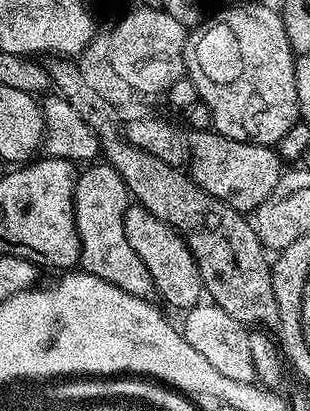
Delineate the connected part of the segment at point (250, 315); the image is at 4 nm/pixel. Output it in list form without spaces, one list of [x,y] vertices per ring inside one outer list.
[[[52,56],[45,66],[54,92],[64,97],[77,110],[77,115],[93,127],[106,164],[121,175],[128,194],[183,236],[197,263],[197,271],[201,271],[206,296],[225,315],[233,315],[237,323],[248,327],[278,330],[279,308],[271,278],[272,262],[268,250],[259,242],[254,224],[244,214],[221,203],[221,199],[209,195],[182,168],[161,163],[157,155],[133,147],[125,136],[124,118],[119,118],[114,103],[97,86],[91,85],[90,79],[75,64],[72,58]]]

